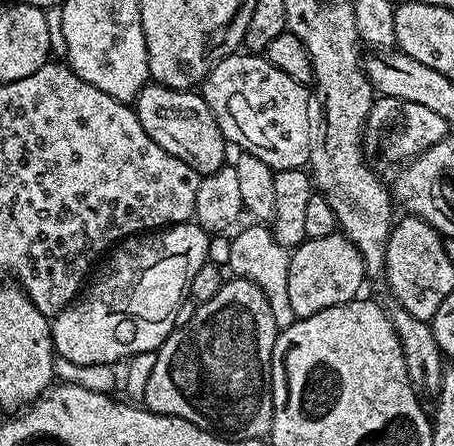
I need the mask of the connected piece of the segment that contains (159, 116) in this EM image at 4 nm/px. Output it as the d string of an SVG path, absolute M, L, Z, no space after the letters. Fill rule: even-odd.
M146 83L139 91L135 112L143 131L175 159L183 159L199 175L214 173L227 163L227 142L219 123L211 115L211 107L202 99L200 92L187 89L168 89L156 83Z

